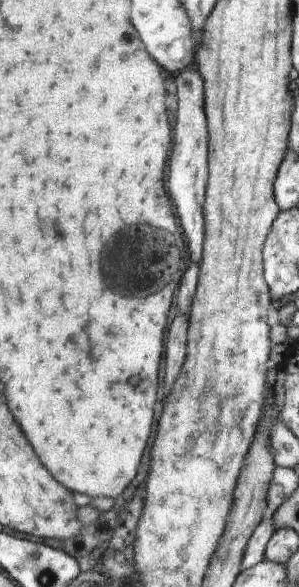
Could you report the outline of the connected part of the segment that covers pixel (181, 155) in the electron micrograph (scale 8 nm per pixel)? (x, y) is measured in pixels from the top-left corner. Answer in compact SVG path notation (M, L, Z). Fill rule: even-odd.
M186 70L175 75L178 109L175 111L174 148L170 155L170 196L177 208L178 220L186 232L186 242L190 246L192 262L202 260L202 242L204 242L204 214L202 204L208 182L208 118L205 116L204 78L196 70Z

